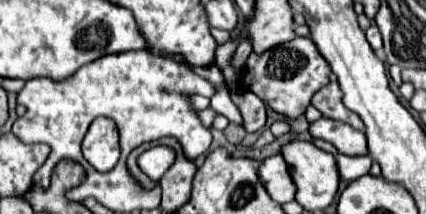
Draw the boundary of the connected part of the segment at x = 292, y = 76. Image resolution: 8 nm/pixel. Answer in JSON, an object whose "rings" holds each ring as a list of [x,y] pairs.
{"rings":[[[295,36],[291,42],[275,46],[263,54],[251,54],[243,70],[243,86],[255,92],[271,110],[293,120],[305,112],[311,96],[329,82],[331,68],[325,58],[321,58],[317,46],[311,38]]]}

